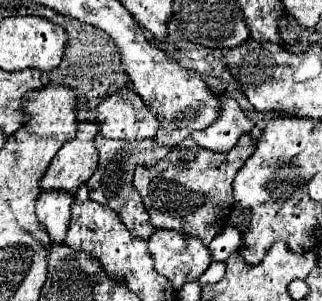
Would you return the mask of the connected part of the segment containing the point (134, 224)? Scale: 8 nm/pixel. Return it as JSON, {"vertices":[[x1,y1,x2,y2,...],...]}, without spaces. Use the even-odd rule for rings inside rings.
{"vertices":[[103,135,95,137,95,147,99,151,99,165,97,171,93,173,93,177,87,181,89,187,89,197,101,205,111,207,113,211,117,211,123,219,123,223,127,225,127,229,141,239,149,239,153,233,153,227,149,223,149,213,143,207,141,195,135,191,133,187,133,171,137,165,155,165,157,161,161,161,171,147,159,147,155,143,155,139,141,139,141,141,127,141,127,139,105,139]]}

